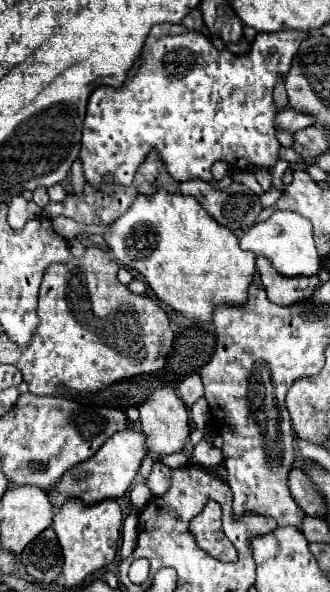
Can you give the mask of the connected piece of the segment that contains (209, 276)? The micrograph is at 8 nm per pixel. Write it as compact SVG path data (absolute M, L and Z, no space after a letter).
M157 187L153 195L139 195L133 207L125 215L121 215L113 223L113 227L79 224L64 216L52 218L51 221L55 233L66 240L81 233L105 235L107 245L113 249L117 261L139 271L161 301L189 319L209 321L215 307L223 303L245 303L247 287L251 285L255 275L255 255L239 247L239 239L233 231L227 231L227 227L219 227L219 223L215 223L215 219L211 219L211 215L207 215L207 211L203 211L203 207L195 203L195 199L191 199L191 195L169 193L163 187Z

